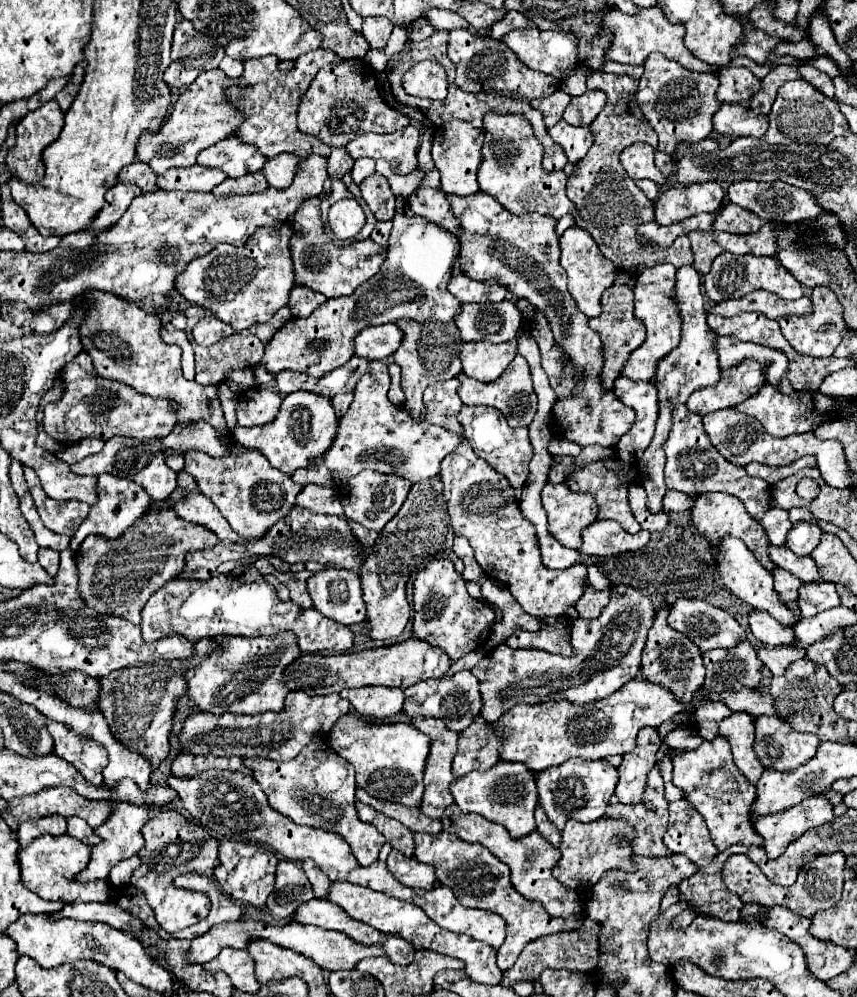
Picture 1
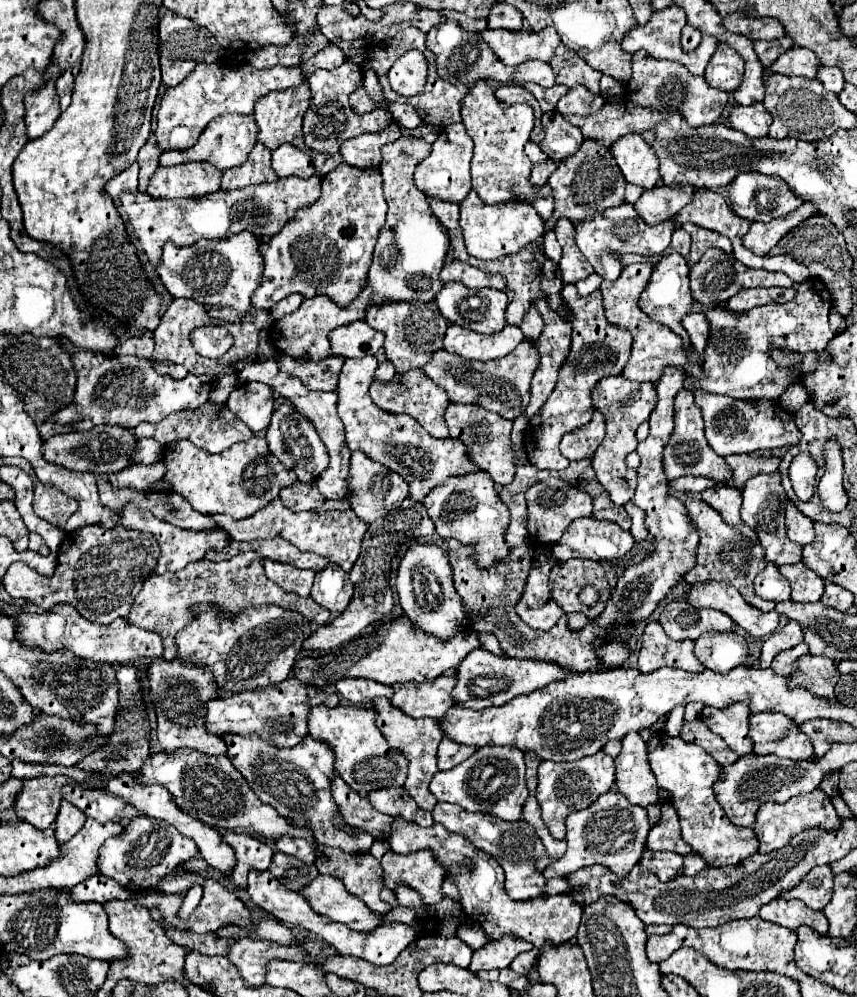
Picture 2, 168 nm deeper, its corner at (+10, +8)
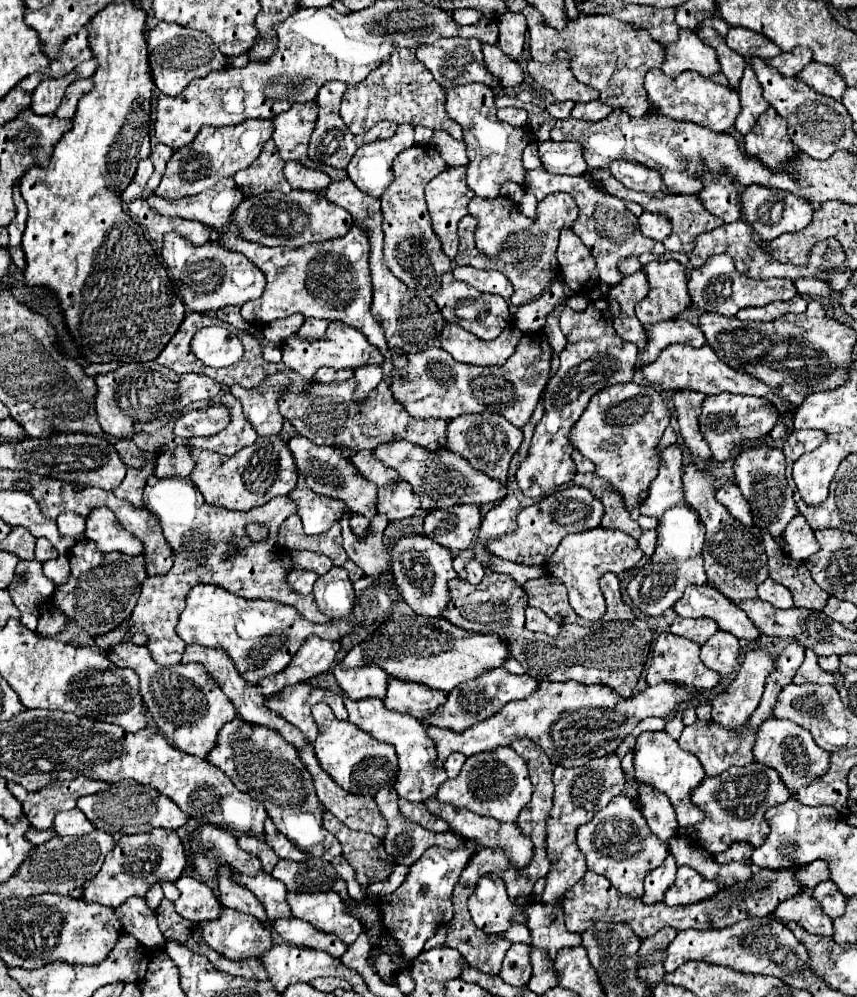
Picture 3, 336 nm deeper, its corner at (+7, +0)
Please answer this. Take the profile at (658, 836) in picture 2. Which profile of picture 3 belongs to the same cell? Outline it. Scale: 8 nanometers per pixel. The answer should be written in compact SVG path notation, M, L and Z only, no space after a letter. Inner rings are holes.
M668 852L666 860L658 868L654 868L654 870L650 870L646 874L642 900L644 902L660 902L660 900L664 900L664 892L668 890L668 886L672 884L674 878L676 878L676 860Z

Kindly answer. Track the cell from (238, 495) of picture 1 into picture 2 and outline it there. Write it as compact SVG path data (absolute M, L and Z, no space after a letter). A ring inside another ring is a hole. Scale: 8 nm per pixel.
M261 436L233 444L219 454L209 454L201 448L195 448L195 444L189 440L177 440L165 448L163 460L167 464L165 480L171 482L171 490L181 494L197 512L203 514L229 514L233 518L247 518L275 500L281 488L297 480L297 474L289 472L277 460L277 456L269 452L269 446Z

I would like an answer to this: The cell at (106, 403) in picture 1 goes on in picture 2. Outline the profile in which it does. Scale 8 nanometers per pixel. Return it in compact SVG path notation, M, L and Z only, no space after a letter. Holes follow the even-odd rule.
M83 350L83 352L73 354L71 360L73 360L75 370L79 374L75 402L55 414L55 420L59 424L69 424L69 422L89 418L89 420L93 420L93 424L115 424L115 426L123 426L127 430L133 430L139 422L153 422L155 424L173 412L179 412L185 408L197 408L209 400L209 392L211 392L211 378L209 376L187 374L183 380L173 380L171 376L161 376L159 372L155 372L151 358L137 358L137 356L109 358L109 356L101 356L101 354Z

